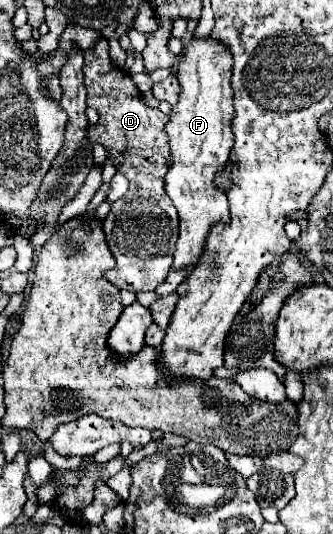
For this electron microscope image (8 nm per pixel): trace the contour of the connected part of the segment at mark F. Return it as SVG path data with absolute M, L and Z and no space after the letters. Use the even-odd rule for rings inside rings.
M213 39L191 41L187 45L185 57L179 61L179 101L173 105L173 113L165 127L171 145L171 167L165 175L165 193L173 201L179 213L179 239L173 255L173 271L185 271L187 267L195 267L201 261L201 253L205 253L205 241L209 237L209 229L217 223L229 223L229 199L225 191L215 187L215 177L225 169L229 161L229 151L233 147L233 131L229 121L233 119L233 89L231 89L231 53L225 45L219 45Z

